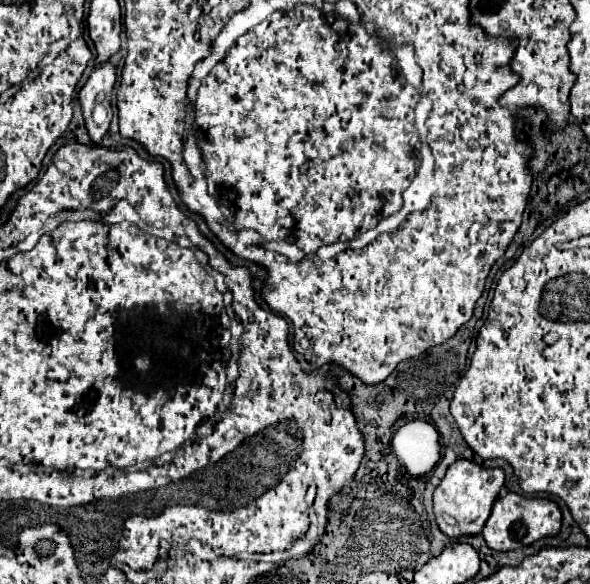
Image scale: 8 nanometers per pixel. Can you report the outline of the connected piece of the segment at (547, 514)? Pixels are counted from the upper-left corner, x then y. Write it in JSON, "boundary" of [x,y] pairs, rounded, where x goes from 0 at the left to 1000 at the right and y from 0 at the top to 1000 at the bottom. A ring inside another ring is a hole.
{"boundary":[[[861,841],[854,851],[841,854],[834,878],[817,906],[817,916],[831,940],[861,943],[861,940],[881,940],[888,933],[898,933],[919,920],[942,916],[949,909],[949,896],[953,896],[953,875],[946,861],[915,851],[888,851],[871,841]]]}

